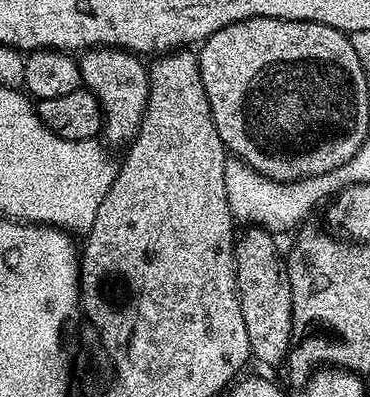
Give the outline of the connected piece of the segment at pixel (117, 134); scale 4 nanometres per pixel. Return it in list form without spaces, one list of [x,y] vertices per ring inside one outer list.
[[[102,47],[80,54],[81,80],[84,88],[93,93],[101,104],[103,137],[113,145],[124,146],[137,135],[149,98],[149,70],[140,56],[123,49]]]

